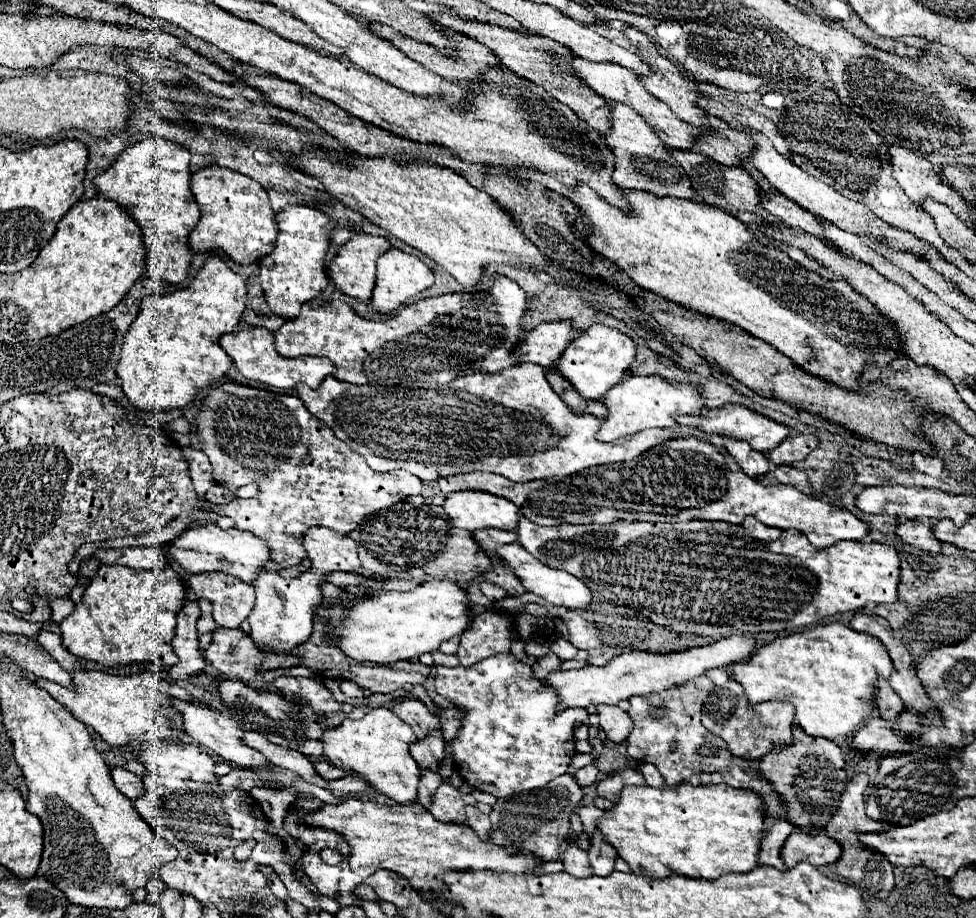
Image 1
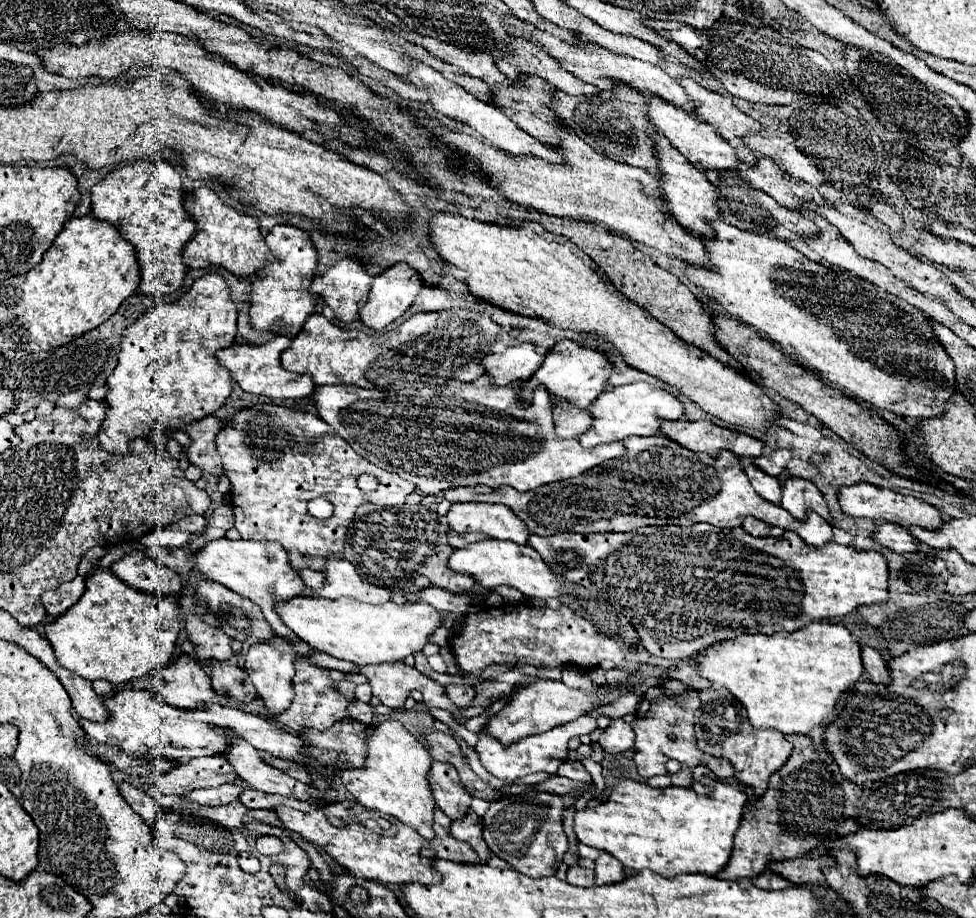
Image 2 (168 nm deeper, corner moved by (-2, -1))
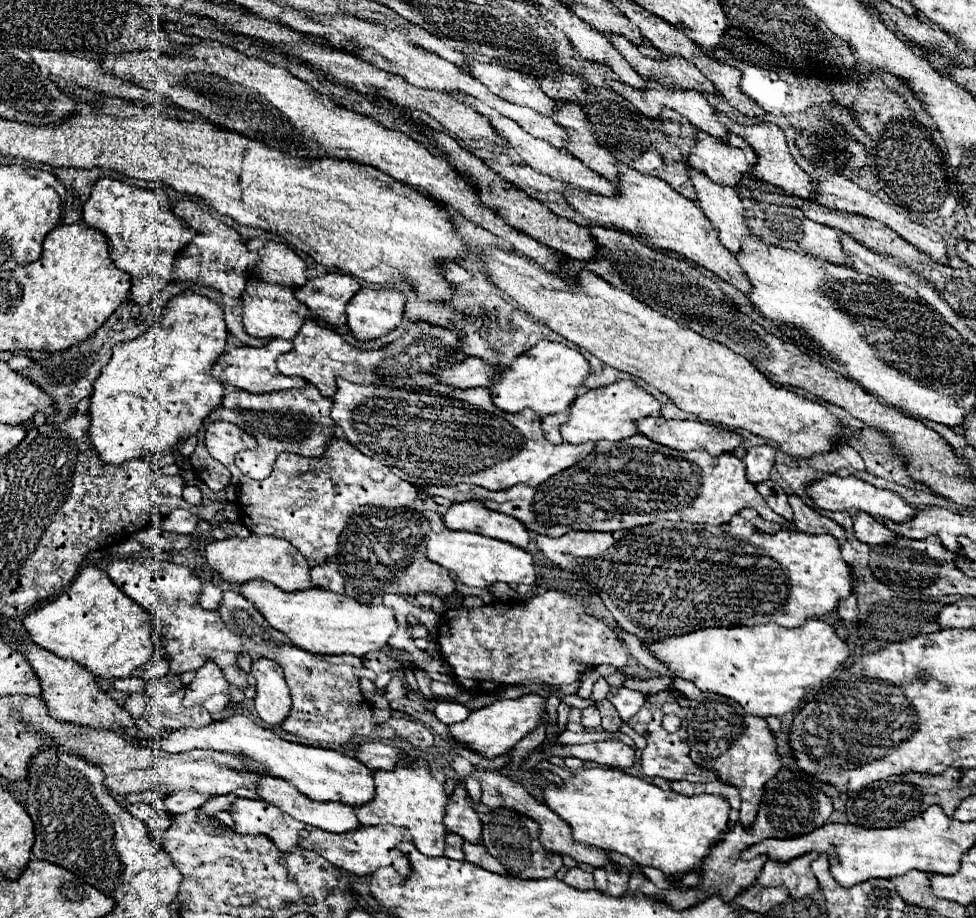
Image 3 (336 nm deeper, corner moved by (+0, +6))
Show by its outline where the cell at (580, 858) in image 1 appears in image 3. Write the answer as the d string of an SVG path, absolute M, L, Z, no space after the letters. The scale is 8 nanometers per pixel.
M570 868L564 876L564 882L576 890L594 890L594 878L590 872L584 872L580 868Z

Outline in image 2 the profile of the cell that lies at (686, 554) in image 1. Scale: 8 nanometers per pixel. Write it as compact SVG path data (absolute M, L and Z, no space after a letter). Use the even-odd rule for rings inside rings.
M694 523L690 527L644 527L630 533L530 535L528 545L540 553L556 575L584 585L588 591L612 603L636 627L640 643L652 655L666 659L684 659L738 635L770 635L782 629L792 633L812 621L844 617L860 605L888 601L888 561L882 553L860 551L838 543L826 543L818 549L790 531L778 539L756 539L742 527L720 529L708 523ZM782 563L798 567L798 573L770 573L770 567L786 569Z

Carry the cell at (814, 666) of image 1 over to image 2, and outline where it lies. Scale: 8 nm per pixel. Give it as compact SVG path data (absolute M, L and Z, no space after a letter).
M810 623L804 629L794 633L774 633L774 635L742 635L736 639L728 639L716 647L708 647L698 657L698 673L712 681L714 689L728 689L748 711L748 719L756 729L778 729L784 735L808 735L814 729L826 729L838 717L836 705L838 699L856 683L862 681L864 665L862 665L862 647L854 639L854 635L836 623Z

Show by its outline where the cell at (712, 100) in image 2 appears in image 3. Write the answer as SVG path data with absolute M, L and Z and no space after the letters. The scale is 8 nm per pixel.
M716 112L716 114L720 116L720 122L726 124L726 128L732 134L744 138L752 148L756 148L758 162L756 162L756 168L752 170L754 178L764 180L764 182L784 190L790 196L796 196L796 198L802 198L802 200L812 200L812 202L816 200L816 186L814 186L812 178L792 160L792 156L788 152L788 146L786 146L786 140L784 140L784 132L776 124L764 124L762 122L762 124L756 124L756 126L742 126L742 124L732 122L728 116L724 116L720 112Z

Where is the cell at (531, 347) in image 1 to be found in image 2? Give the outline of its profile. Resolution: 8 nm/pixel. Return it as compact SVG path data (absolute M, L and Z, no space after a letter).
M520 343L508 347L504 353L492 353L482 359L486 373L494 377L496 385L510 385L518 379L530 379L544 363L546 351L534 343Z

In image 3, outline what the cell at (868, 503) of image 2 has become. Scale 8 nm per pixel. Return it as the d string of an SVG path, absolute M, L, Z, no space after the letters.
M828 474L824 476L822 480L816 480L814 484L808 484L806 486L806 494L814 500L814 504L820 508L820 510L830 510L830 512L838 512L838 510L846 510L846 512L866 512L874 518L888 518L892 522L902 522L902 520L908 520L908 516L912 516L912 506L906 504L896 492L892 490L880 490L860 478L854 478L854 476L848 476L848 478L840 478L840 476L834 476L834 474Z

